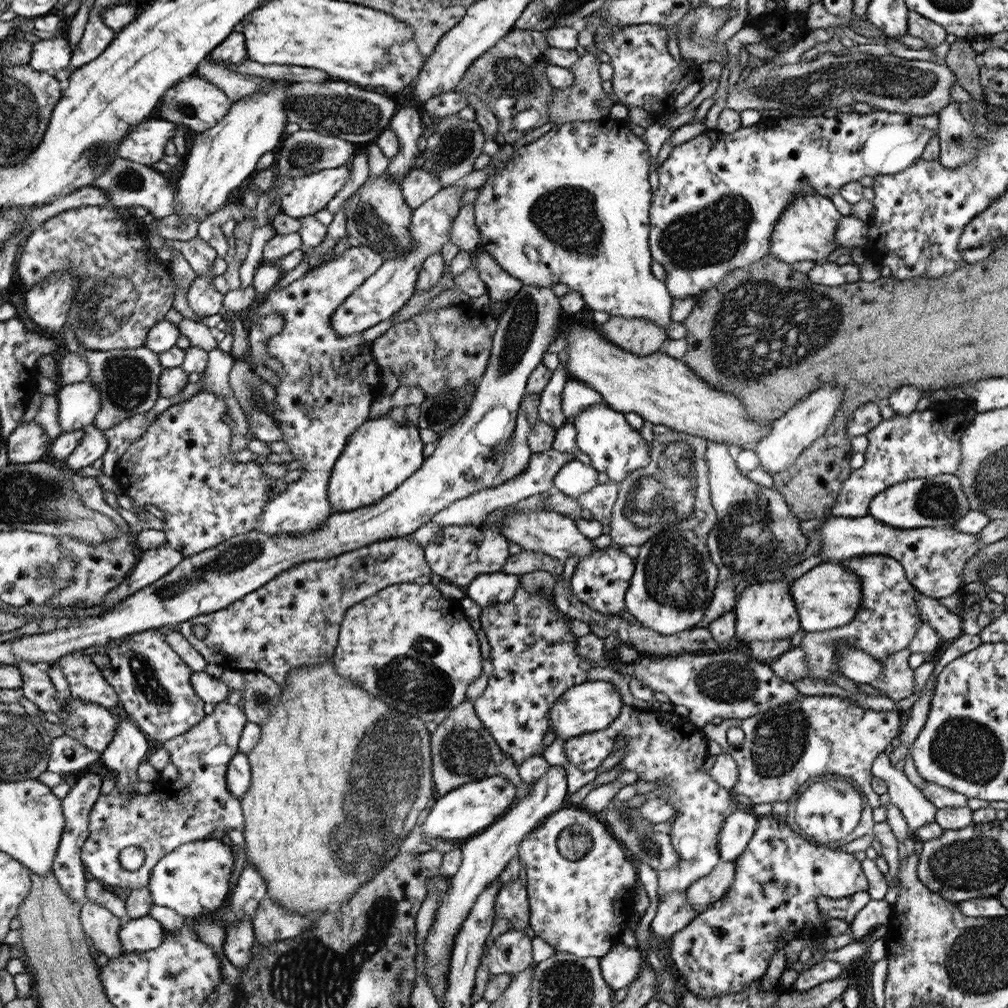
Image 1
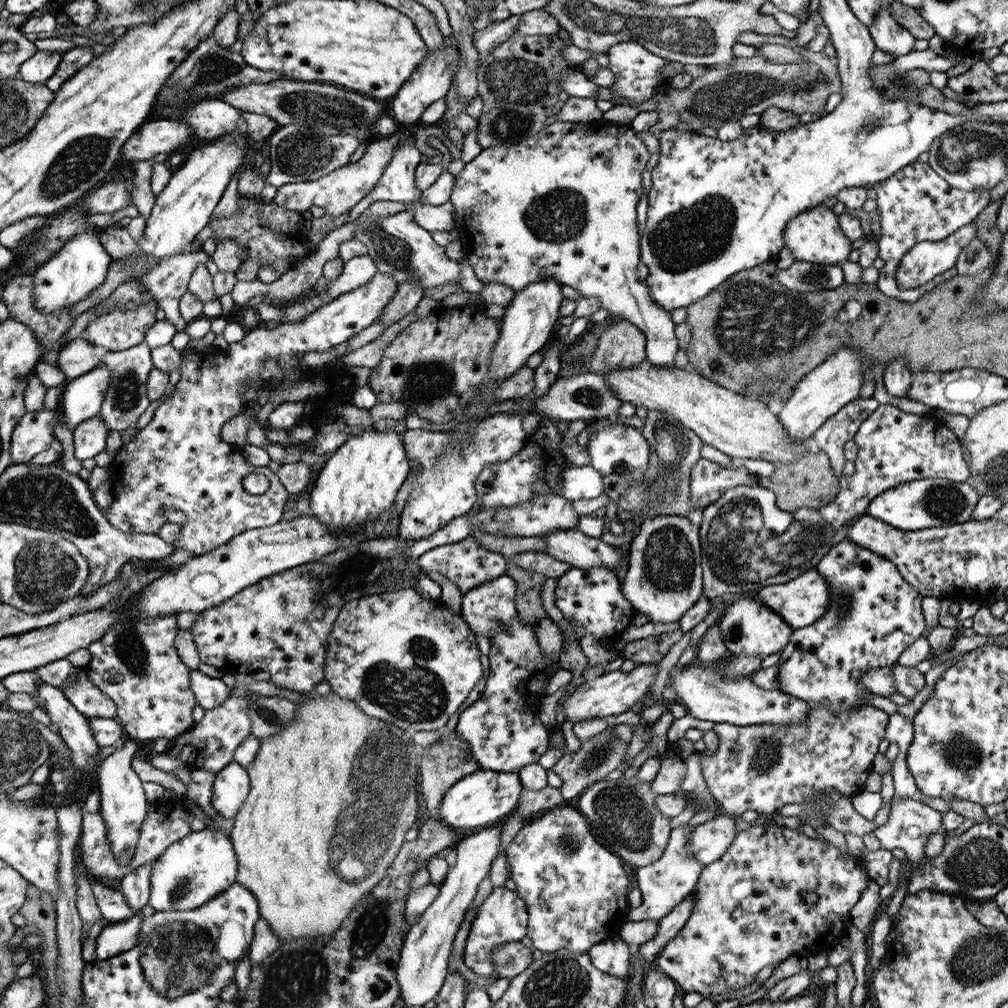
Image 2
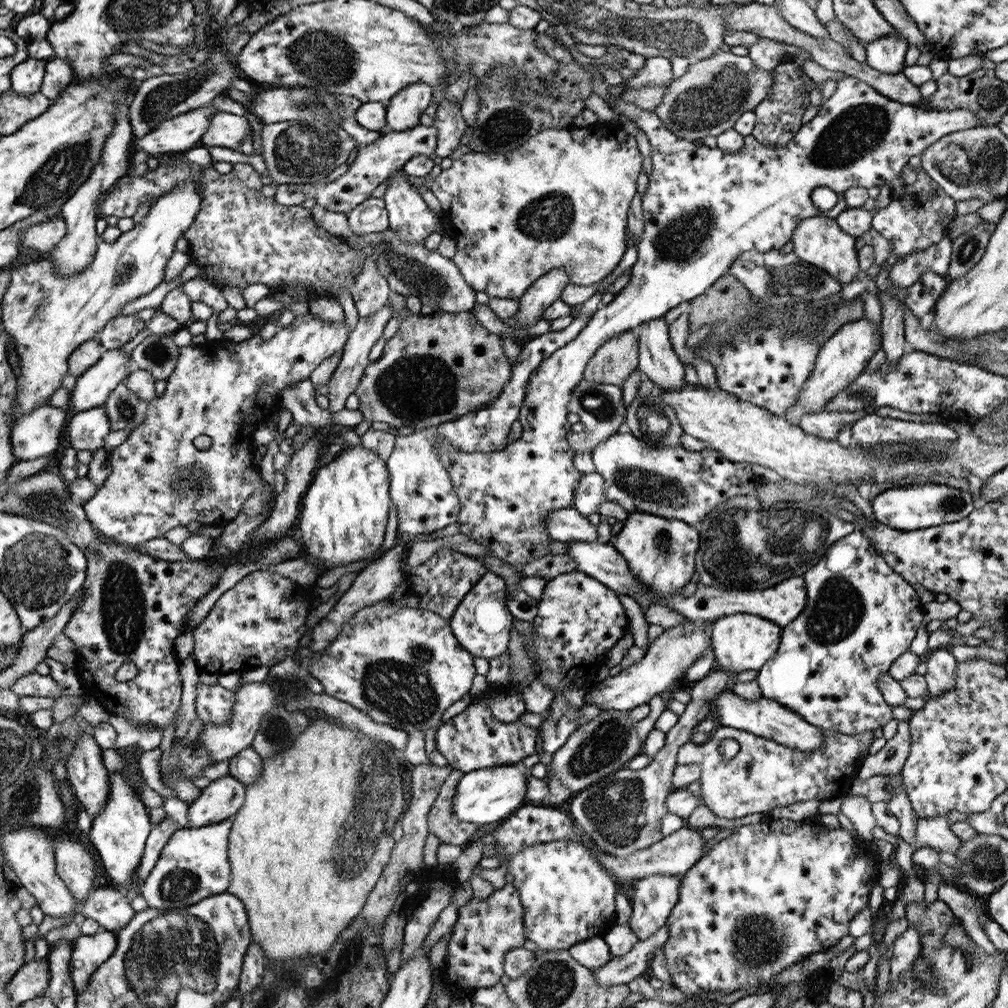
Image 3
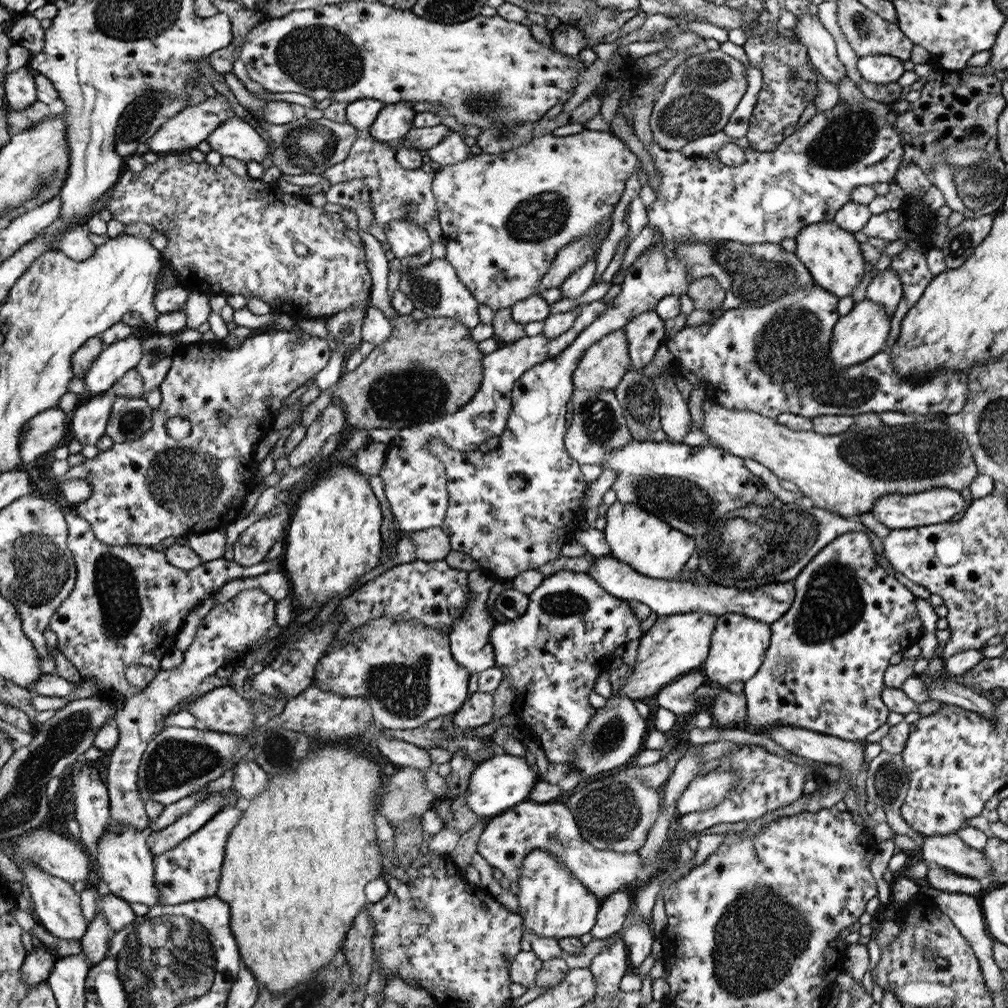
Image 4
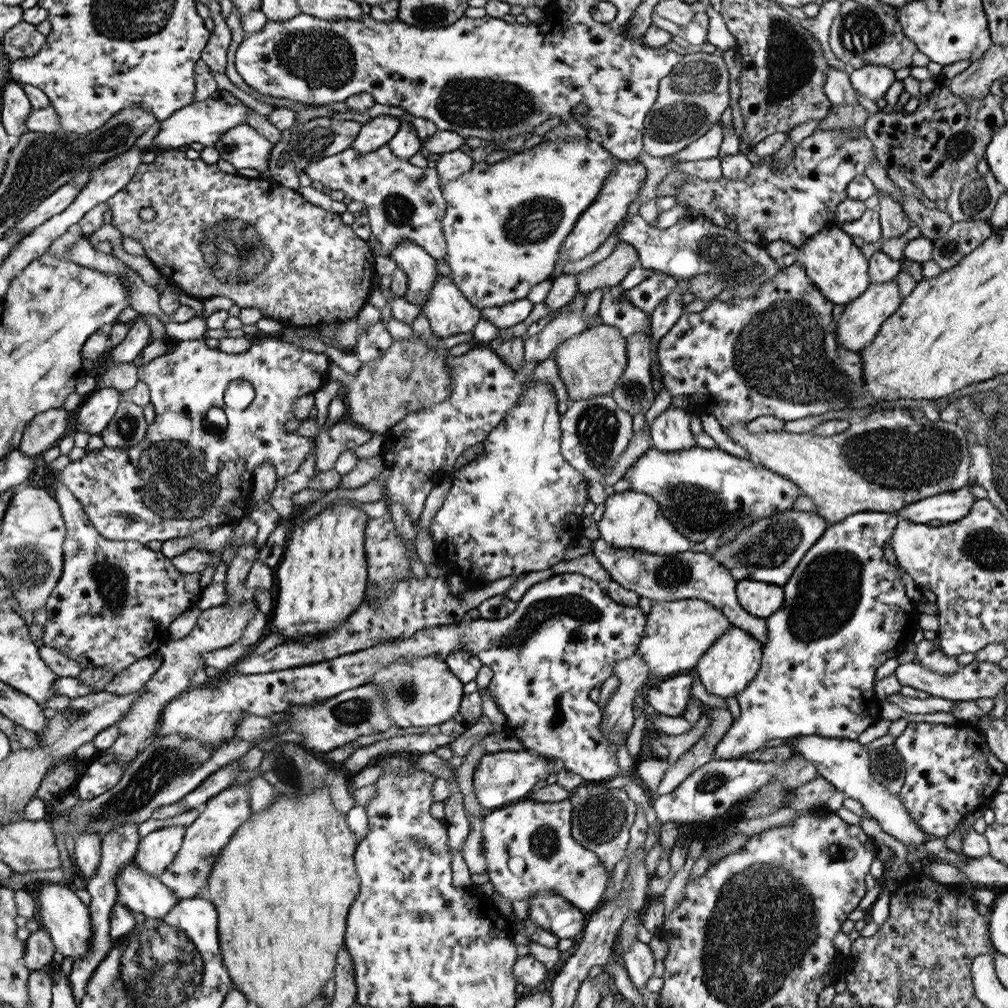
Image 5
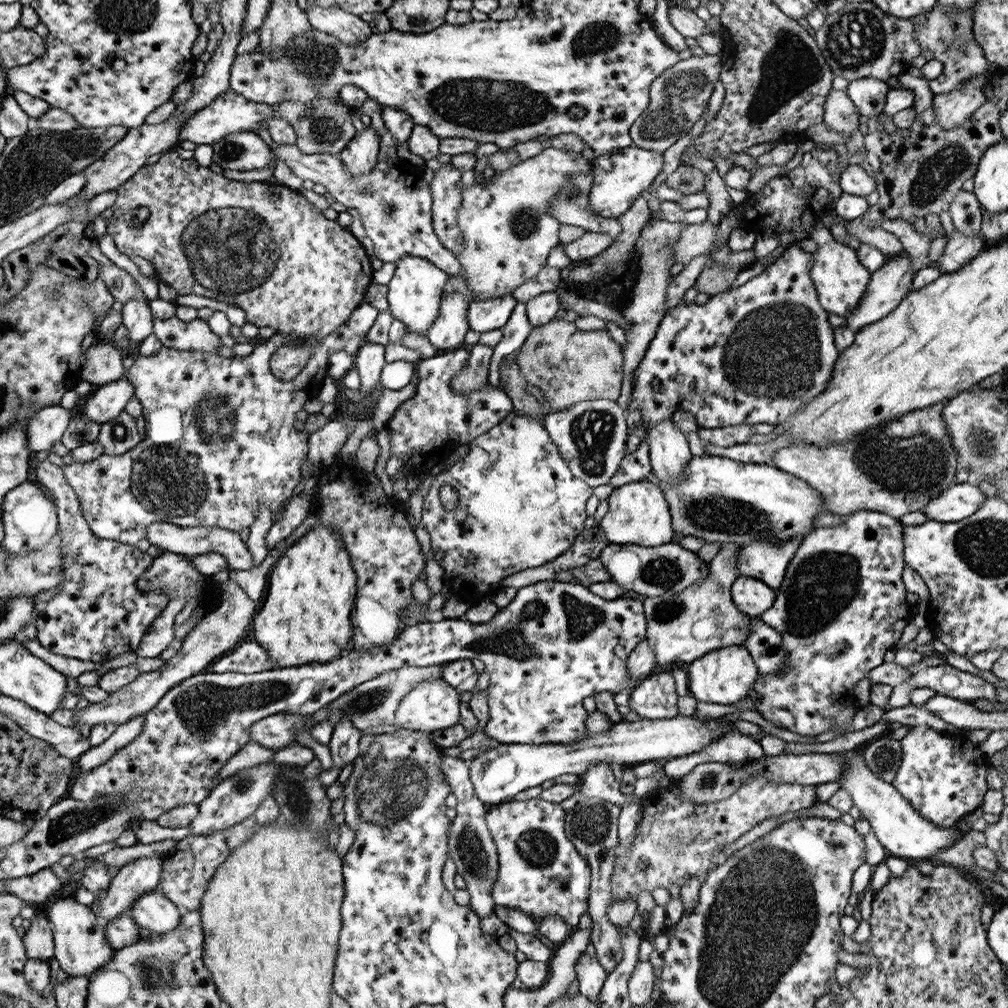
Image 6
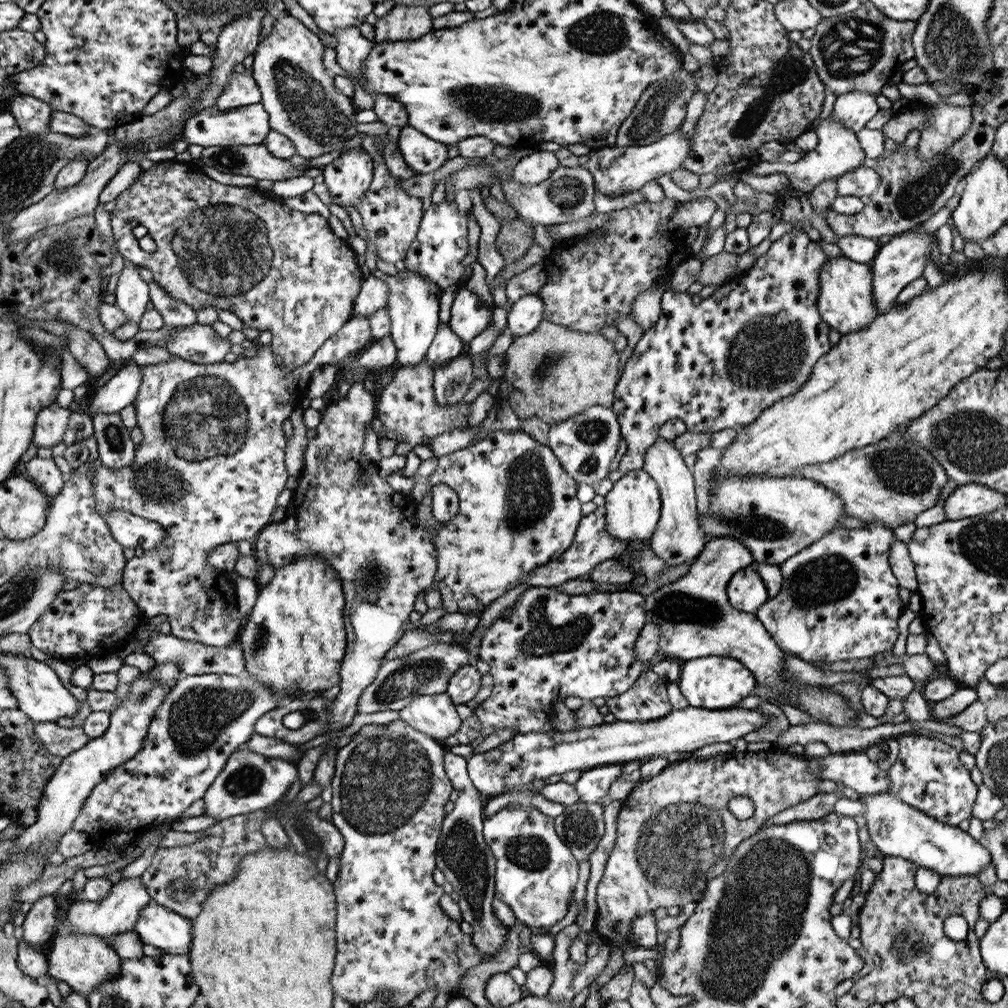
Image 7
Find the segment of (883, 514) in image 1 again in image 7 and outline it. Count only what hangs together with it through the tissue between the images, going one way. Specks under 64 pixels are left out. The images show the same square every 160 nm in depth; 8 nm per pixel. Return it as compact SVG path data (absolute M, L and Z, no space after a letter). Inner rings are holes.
M980 484L957 486L944 501L947 520L962 520L998 511L1007 506L1003 493Z

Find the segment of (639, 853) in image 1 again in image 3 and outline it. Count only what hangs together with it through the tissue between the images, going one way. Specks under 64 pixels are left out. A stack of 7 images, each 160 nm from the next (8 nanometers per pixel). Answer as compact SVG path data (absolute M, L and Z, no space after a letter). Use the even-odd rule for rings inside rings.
M714 670L709 676L688 687L691 700L678 722L665 732L664 746L657 752L651 764L642 770L618 769L612 774L590 784L588 788L572 795L570 817L578 827L602 851L614 856L628 856L664 838L660 823L667 813L666 801L674 791L671 785L673 772L677 766L678 748L690 742L694 727L708 714L708 703L720 692L728 689L735 681L733 675L723 670Z

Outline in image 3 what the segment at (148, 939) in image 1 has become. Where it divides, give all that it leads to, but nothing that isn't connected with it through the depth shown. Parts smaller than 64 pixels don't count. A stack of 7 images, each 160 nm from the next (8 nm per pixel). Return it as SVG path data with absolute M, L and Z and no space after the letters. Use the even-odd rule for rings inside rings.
M103 929L93 935L80 935L74 940L70 957L70 975L78 997L84 993L90 976L116 950L116 945L115 931Z

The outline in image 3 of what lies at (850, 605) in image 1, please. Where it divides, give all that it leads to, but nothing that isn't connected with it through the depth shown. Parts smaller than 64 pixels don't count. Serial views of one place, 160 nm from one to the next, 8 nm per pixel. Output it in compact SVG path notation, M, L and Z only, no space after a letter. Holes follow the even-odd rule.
M792 577L770 588L754 591L725 591L714 588L714 586L706 586L701 582L696 584L690 581L683 590L680 589L675 595L672 595L665 602L665 606L680 612L680 615L684 615L688 621L714 622L724 616L746 612L747 614L770 620L773 624L782 628L792 624L802 614L806 603L806 581L803 577Z

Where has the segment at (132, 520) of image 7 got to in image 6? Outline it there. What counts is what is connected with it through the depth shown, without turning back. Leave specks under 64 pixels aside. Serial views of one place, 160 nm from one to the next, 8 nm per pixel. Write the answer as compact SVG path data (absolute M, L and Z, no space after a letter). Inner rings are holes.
M168 522L154 523L148 530L146 540L151 546L158 547L166 553L176 553L188 558L202 554L220 554L227 558L229 569L250 570L254 567L254 560L248 551L247 544L243 542L239 533L218 527L187 527L183 528Z

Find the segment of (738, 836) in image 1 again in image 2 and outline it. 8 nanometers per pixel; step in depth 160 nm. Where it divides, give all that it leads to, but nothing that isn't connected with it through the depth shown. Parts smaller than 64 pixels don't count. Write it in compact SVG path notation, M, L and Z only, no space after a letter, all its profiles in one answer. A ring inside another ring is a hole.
M720 813L695 826L688 835L687 852L700 864L716 862L736 836L734 816Z

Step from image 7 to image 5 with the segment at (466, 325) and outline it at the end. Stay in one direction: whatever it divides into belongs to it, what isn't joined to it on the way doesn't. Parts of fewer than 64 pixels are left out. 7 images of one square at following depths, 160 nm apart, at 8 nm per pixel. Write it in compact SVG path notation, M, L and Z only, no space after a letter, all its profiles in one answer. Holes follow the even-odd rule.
M523 298L497 307L483 308L481 316L494 324L497 329L507 329L526 320L533 306L534 302Z

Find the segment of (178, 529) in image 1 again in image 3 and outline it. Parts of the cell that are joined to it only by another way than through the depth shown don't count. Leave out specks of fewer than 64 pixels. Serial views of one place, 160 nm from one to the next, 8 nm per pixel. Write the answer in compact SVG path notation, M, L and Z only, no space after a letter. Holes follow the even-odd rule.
M308 311L308 313L305 313L304 315L296 316L296 318L294 319L293 323L290 326L280 327L278 332L275 334L275 336L267 340L264 338L261 338L259 335L254 335L250 337L248 340L244 340L244 342L234 342L234 341L227 340L226 338L223 338L223 339L220 339L219 341L213 341L213 342L207 340L203 344L199 344L198 346L188 345L188 346L180 347L179 358L177 359L175 369L172 371L172 374L167 378L167 386L163 396L155 397L154 399L146 402L147 418L145 419L145 421L140 426L137 426L135 429L133 429L132 432L129 434L129 437L126 440L124 440L124 442L122 442L122 444L120 444L118 447L113 448L112 451L109 453L109 463L111 466L110 474L108 474L108 478L106 478L106 482L104 482L104 484L102 484L102 486L98 488L96 495L94 495L92 499L88 500L84 504L87 510L87 514L89 516L89 520L91 520L93 524L95 524L95 528L99 528L100 533L102 533L104 536L107 536L110 540L112 540L112 542L115 542L116 544L119 543L120 545L128 545L130 547L133 547L136 545L142 546L142 544L146 543L147 541L163 537L164 534L166 534L166 532L168 532L169 530L172 530L173 528L176 528L178 526L187 527L188 524L190 524L190 522L197 522L199 525L204 527L224 528L228 524L228 522L233 522L234 518L236 518L238 514L240 514L240 511L242 511L242 504L244 504L244 502L248 500L248 496L258 491L258 492L264 492L264 496L266 496L266 501L264 501L264 509L262 509L262 513L258 515L260 516L260 518L261 516L265 515L265 519L262 519L265 521L268 518L268 516L266 517L266 514L272 512L272 509L273 509L273 504L275 501L275 490L273 488L273 484L270 485L264 480L262 480L262 478L260 478L260 474L258 474L258 468L256 468L256 464L254 464L254 456L252 456L252 454L254 454L254 452L252 452L252 432L256 430L256 426L258 426L260 422L268 423L272 418L275 418L275 416L279 414L279 410L274 412L274 408L276 408L276 404L278 404L278 396L280 396L280 393L282 392L282 390L284 390L285 388L288 388L289 386L292 386L293 384L296 384L297 382L300 382L301 380L306 380L307 378L309 378L309 376L311 375L311 372L321 362L324 362L324 360L326 360L327 358L330 358L330 356L332 356L333 354L336 354L337 352L340 352L341 350L343 350L343 346L344 344L346 344L346 339L348 337L349 337L348 327L346 327L345 319L344 321L342 321L342 323L327 323L325 321L320 320L318 317L314 317L314 315ZM258 366L260 366L260 368L258 368ZM258 376L260 376L260 384L262 384L260 388L256 388L256 382L258 382ZM264 384L266 384L268 388L264 388ZM202 434L204 434L204 436L210 436L210 438L212 439L211 446L206 450L197 449L192 444L192 441L194 440L194 438L196 438L196 436L202 436Z

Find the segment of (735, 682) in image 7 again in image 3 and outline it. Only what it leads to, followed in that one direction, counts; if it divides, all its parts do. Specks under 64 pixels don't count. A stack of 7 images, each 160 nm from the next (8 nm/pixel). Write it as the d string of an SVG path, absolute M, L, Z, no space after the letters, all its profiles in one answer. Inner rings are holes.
M739 612L714 621L712 632L709 633L717 664L715 670L723 670L735 676L744 670L759 671L776 654L780 646L782 628L763 617Z

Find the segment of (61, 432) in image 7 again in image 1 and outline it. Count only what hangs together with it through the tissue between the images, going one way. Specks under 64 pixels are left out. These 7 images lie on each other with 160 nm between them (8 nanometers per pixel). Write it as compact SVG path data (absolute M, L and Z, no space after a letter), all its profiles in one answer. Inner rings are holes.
M34 420L24 422L9 436L8 458L12 464L36 462L46 454L51 441L44 428Z

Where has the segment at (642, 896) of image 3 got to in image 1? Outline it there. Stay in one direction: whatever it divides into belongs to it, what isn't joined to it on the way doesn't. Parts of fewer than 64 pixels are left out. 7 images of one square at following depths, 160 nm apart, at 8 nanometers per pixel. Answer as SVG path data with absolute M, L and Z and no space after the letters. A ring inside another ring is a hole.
M624 705L616 720L613 720L604 730L589 732L566 740L564 748L568 762L589 775L591 771L601 766L602 762L609 757L615 738L620 733L626 735L627 741L626 751L624 751L624 756L620 762L624 765L624 769L634 770L638 774L638 780L650 782L660 780L661 785L658 788L664 790L664 793L658 795L657 798L672 805L675 810L670 838L674 850L678 853L679 863L670 870L657 871L657 894L659 899L665 898L671 892L686 890L693 882L714 870L714 867L721 861L717 840L719 839L722 823L725 823L727 816L735 813L738 809L744 809L744 807L733 799L734 794L730 789L724 788L715 780L712 780L708 770L705 769L704 764L709 756L708 738L703 734L702 727L692 724L686 717L676 714L674 710L638 709Z

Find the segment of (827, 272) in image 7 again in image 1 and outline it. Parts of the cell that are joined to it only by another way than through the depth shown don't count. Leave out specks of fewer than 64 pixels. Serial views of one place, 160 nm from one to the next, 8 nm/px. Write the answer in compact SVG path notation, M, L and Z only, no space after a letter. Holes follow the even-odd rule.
M816 194L797 196L788 208L784 209L773 228L769 254L789 265L802 260L824 262L825 258L837 248L835 232L842 217L828 196Z

